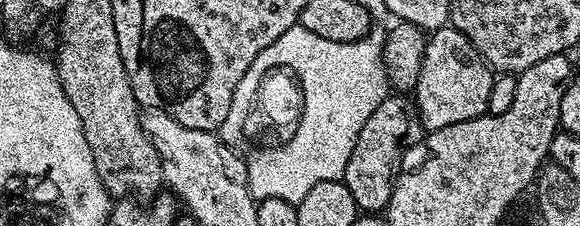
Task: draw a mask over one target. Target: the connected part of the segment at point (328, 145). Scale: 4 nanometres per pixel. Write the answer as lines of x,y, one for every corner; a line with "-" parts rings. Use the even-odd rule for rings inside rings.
295,25
288,29
288,33
276,37
276,41
268,45
268,49
259,53
256,61
252,61
248,73
240,77
240,85
236,85
234,94
235,106
247,108
248,93
252,93
254,102
260,102
258,104
268,109
277,108
282,86
290,93
283,97
283,105
286,109
293,109
296,112
294,121
296,133
290,144
280,145
272,152
253,154
246,159
248,185
255,201
283,199
297,205
307,195
308,189
312,189
312,185
320,185
320,181
332,181
345,176
356,137
360,129
364,129
364,121
372,117
376,105
380,105
380,101
388,94
388,80
386,68
382,66
381,50
362,51
362,46
361,42
324,41
324,37
316,37
316,33
308,33
308,29

